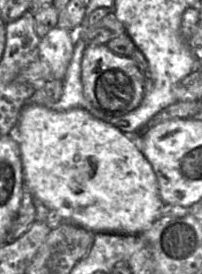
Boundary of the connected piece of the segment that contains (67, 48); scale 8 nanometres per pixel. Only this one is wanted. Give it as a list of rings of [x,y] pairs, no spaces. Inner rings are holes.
[[[58,25],[40,38],[39,58],[46,62],[53,79],[63,80],[73,55],[75,37],[69,30]]]

